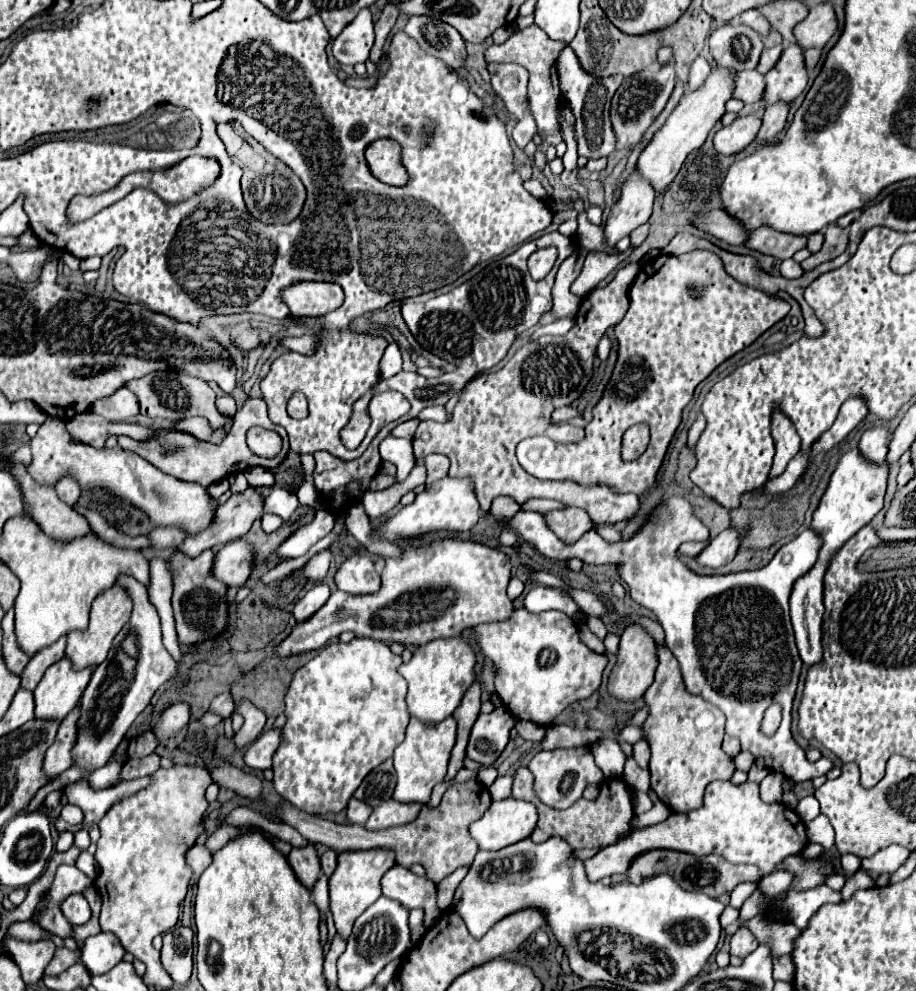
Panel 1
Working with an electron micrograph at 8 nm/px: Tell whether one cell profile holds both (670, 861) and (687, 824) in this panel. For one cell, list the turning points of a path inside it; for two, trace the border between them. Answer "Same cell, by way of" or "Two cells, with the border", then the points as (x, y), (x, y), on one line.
Two cells, with the border (631, 865), (635, 857), (641, 856), (641, 853), (646, 853), (653, 849), (675, 850), (701, 857), (710, 854), (717, 855)

